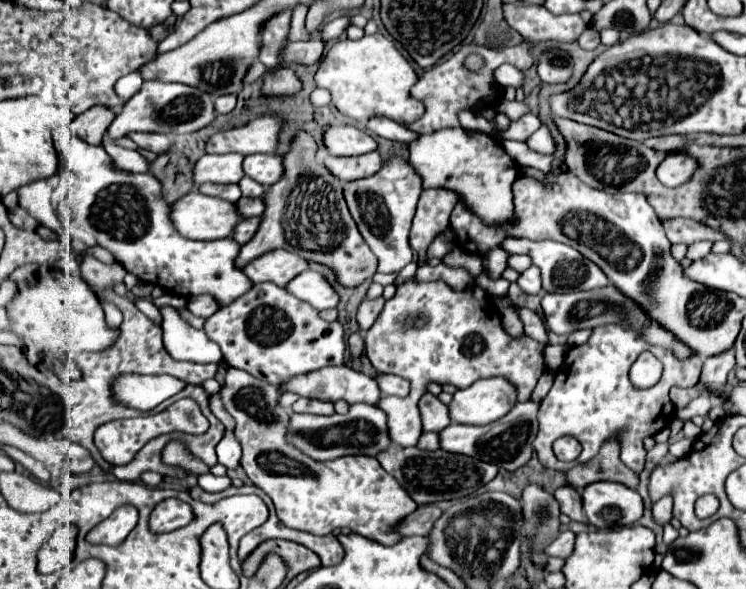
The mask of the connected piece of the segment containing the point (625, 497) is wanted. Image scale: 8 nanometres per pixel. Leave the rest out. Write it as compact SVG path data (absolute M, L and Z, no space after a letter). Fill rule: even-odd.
M591 483L581 491L583 511L597 529L619 529L633 525L643 515L643 499L635 489L621 483Z

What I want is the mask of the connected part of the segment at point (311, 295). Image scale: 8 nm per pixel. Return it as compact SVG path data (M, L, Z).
M303 271L301 275L297 275L297 279L289 281L289 283L285 285L285 289L287 289L293 297L309 303L309 305L311 305L313 309L317 309L317 311L333 309L333 307L337 305L337 301L339 301L339 297L337 297L337 293L333 291L333 287L331 287L331 285L325 281L325 277L323 277L321 273L317 273L317 271Z

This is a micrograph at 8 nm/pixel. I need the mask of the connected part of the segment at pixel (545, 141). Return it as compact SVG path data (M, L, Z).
M539 127L525 143L529 145L529 149L533 149L537 153L545 153L545 155L551 155L553 149L555 149L555 143L553 143L547 127Z

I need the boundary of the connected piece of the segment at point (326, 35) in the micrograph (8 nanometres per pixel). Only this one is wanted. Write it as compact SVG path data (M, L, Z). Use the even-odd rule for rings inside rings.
M339 17L339 19L333 19L329 23L325 23L325 27L321 29L319 37L321 41L331 41L331 39L337 39L349 25L349 17Z

